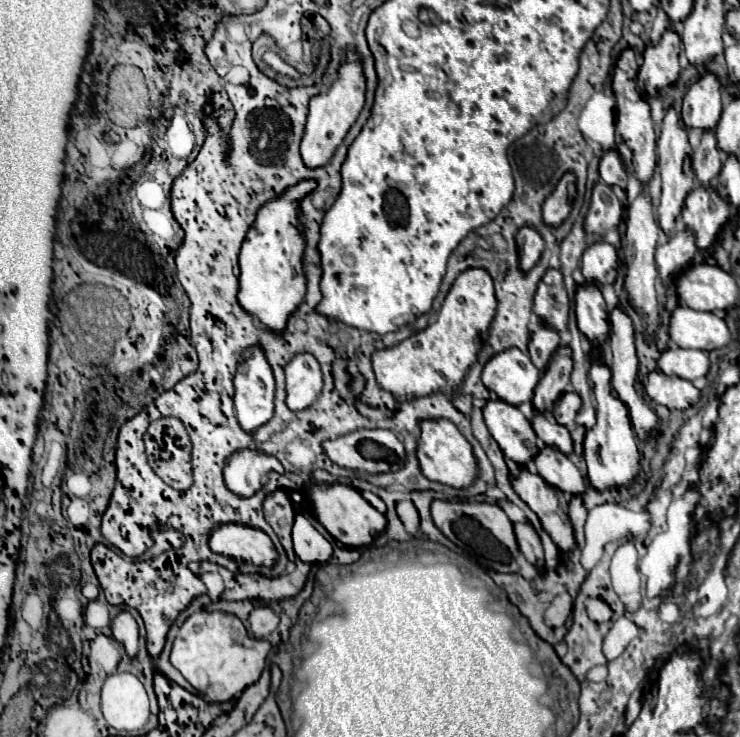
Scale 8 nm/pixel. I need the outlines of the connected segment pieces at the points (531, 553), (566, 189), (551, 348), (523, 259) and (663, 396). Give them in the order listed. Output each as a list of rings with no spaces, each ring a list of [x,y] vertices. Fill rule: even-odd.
[[[514,523],[514,533],[520,545],[522,555],[526,557],[526,561],[530,565],[534,565],[536,569],[544,569],[544,551],[542,551],[542,543],[538,533],[534,531],[534,527],[530,523]]]
[[[566,173],[554,193],[544,201],[544,223],[548,223],[548,227],[560,227],[560,223],[568,219],[572,209],[572,191],[576,191],[576,177]]]
[[[538,329],[536,333],[532,333],[528,351],[530,351],[530,359],[532,363],[540,369],[546,371],[554,351],[560,347],[560,337],[554,329]]]
[[[522,227],[518,231],[518,235],[516,235],[516,245],[518,245],[520,271],[526,273],[526,271],[530,271],[538,263],[542,251],[544,251],[544,241],[542,241],[542,237],[534,229]]]
[[[650,373],[644,381],[644,391],[652,401],[668,409],[688,409],[700,399],[700,391],[686,379],[668,377],[664,373]]]

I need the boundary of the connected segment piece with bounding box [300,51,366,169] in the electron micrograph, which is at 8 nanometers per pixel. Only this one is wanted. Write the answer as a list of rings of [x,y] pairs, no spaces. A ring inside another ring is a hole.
[[[346,51],[346,59],[338,71],[338,79],[332,83],[332,87],[328,91],[310,99],[306,133],[304,133],[302,145],[300,145],[300,155],[308,169],[324,167],[332,159],[336,147],[342,143],[344,135],[348,133],[348,129],[352,127],[352,123],[356,121],[356,117],[362,111],[364,93],[366,93],[366,85],[364,85],[360,57],[354,51]]]

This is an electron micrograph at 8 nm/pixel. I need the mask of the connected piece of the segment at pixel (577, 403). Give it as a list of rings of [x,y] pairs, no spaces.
[[[564,393],[560,401],[552,407],[552,419],[564,427],[570,427],[576,423],[574,417],[580,407],[582,407],[582,399],[576,393]]]

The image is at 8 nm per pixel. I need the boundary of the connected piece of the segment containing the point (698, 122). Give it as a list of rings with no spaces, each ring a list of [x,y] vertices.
[[[712,73],[692,83],[682,105],[682,123],[688,129],[714,131],[720,119],[720,83]]]

